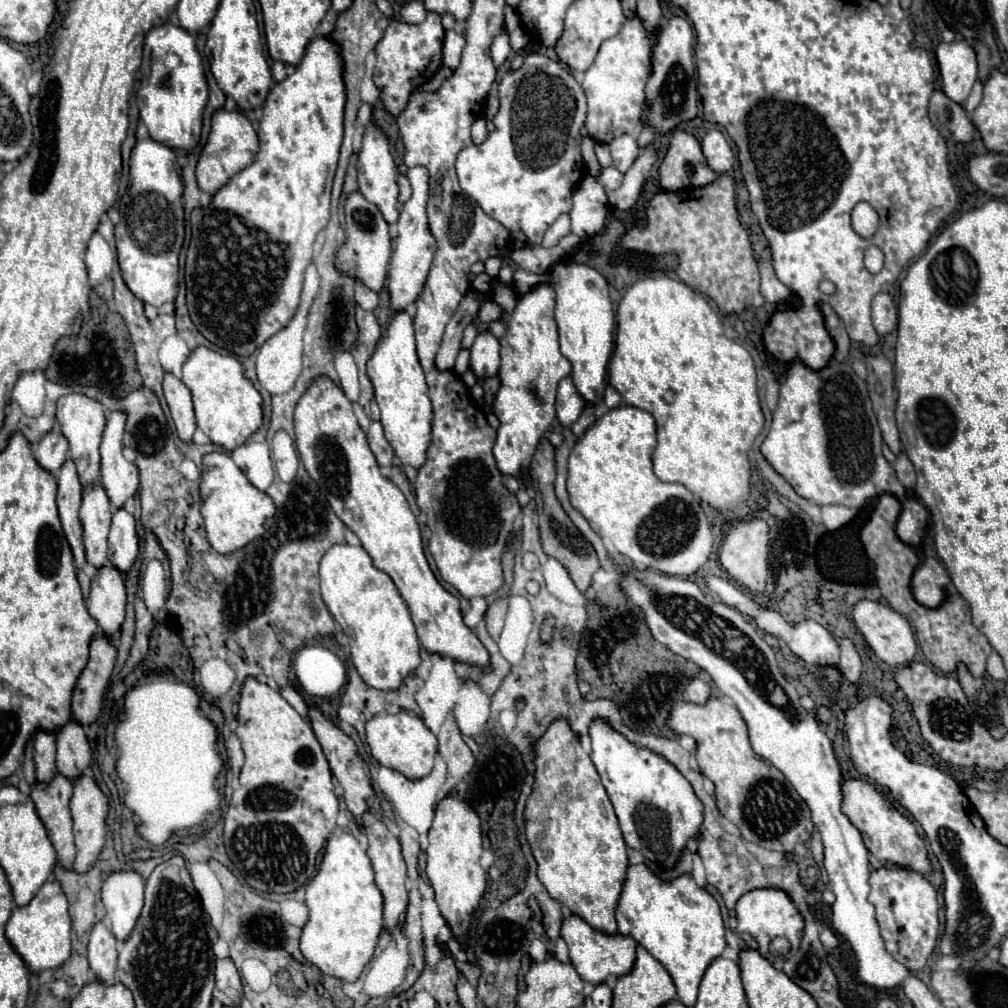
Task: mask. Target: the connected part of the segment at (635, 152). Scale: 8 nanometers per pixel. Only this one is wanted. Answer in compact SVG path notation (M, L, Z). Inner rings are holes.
M629 134L615 138L611 144L611 156L613 156L613 164L619 172L627 172L633 166L633 160L637 160L637 156L641 154L637 140Z

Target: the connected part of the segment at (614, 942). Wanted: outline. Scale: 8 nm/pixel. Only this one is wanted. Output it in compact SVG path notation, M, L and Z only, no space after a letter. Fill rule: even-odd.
M571 914L563 920L561 926L561 938L569 946L569 958L579 976L591 984L601 984L607 980L607 976L623 976L631 970L635 960L635 946L637 942L631 936L623 934L603 934L595 928L591 928L583 918Z

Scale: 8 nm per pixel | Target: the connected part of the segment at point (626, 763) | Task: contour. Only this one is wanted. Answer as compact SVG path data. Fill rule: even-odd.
M603 718L593 720L589 736L593 742L591 760L615 808L627 846L641 852L647 860L671 868L685 842L699 834L703 822L703 804L695 796L691 784L663 756L631 744Z

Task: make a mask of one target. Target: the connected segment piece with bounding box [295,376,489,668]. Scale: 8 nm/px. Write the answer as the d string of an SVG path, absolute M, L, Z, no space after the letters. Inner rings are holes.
M313 380L295 408L297 450L305 470L321 488L337 518L353 530L361 546L373 560L373 566L385 572L403 596L419 642L427 652L445 654L453 660L489 666L489 652L483 648L471 628L463 624L459 600L449 594L435 578L423 554L417 520L401 490L379 472L379 464L367 444L365 432L353 414L351 400L333 380Z

